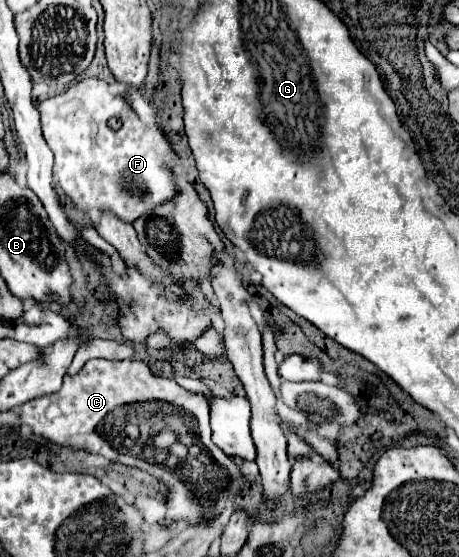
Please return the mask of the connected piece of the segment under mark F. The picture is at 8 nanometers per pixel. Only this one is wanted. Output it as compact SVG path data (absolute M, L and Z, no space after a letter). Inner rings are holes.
M84 79L64 93L42 101L38 107L44 139L54 153L52 173L74 207L82 213L90 209L112 211L118 219L134 223L144 213L178 195L174 181L178 151L160 127L142 123L130 105L124 115L116 115L114 109L120 109L120 95L114 95L110 85L100 79ZM110 117L122 119L118 131L110 129Z

